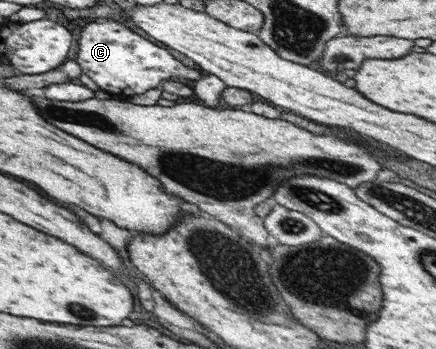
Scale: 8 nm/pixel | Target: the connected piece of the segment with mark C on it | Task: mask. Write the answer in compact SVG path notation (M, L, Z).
M106 18L106 20L94 20L94 24L88 24L80 30L80 36L78 42L76 42L76 51L74 54L74 60L80 65L82 72L92 78L100 90L105 91L109 96L116 94L126 94L126 96L134 96L136 94L144 94L147 90L152 90L162 84L164 80L181 80L186 78L188 81L194 80L198 82L200 79L206 76L206 72L198 72L198 68L184 66L182 62L179 62L172 56L171 52L168 52L168 48L160 48L160 44L152 44L148 42L146 38L134 34L132 29L126 28L126 26L114 19Z

